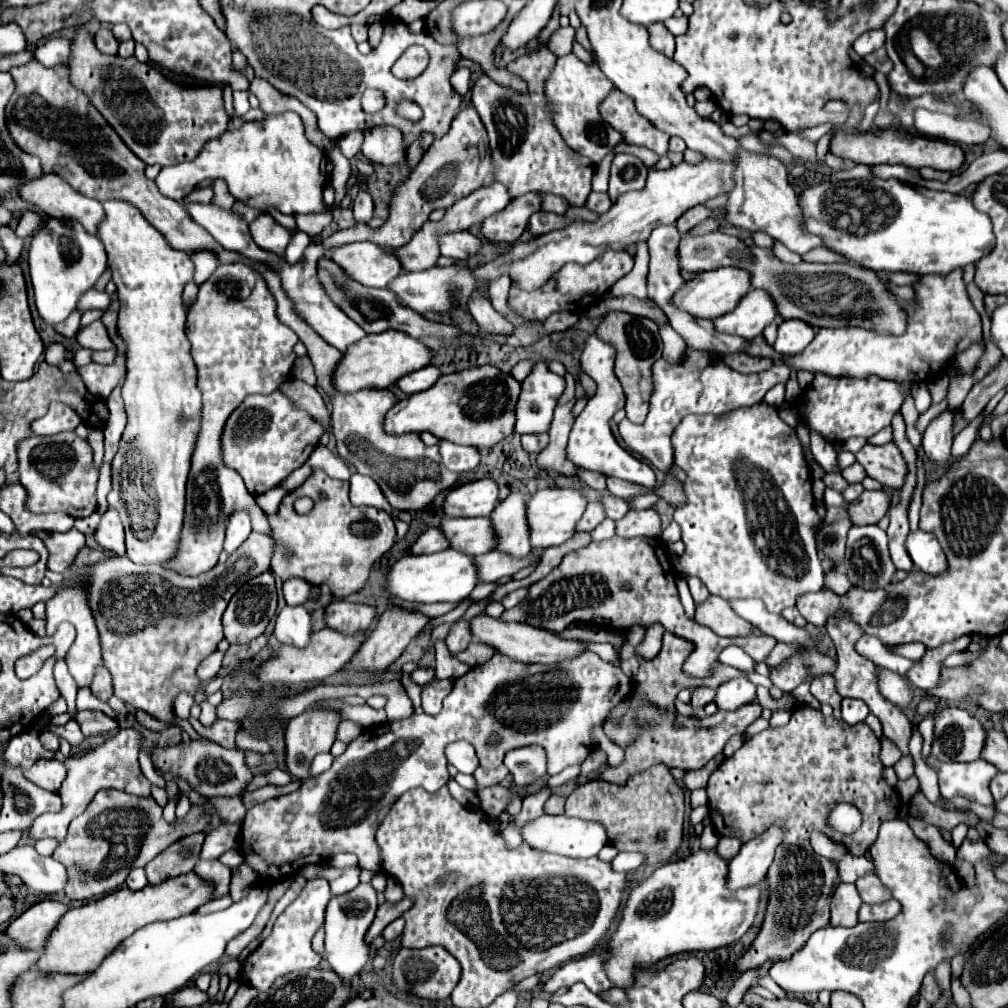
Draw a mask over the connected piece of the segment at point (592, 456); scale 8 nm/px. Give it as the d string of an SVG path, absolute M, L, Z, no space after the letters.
M591 410L591 414L583 414L583 422L575 422L573 430L571 430L571 440L567 446L567 454L571 456L571 460L585 470L593 470L599 472L603 476L615 476L621 480L629 480L633 484L645 486L645 488L655 488L655 472L649 464L637 460L635 456L631 456L625 448L621 448L609 428L609 422L603 422L603 418L607 418L607 414L595 414L595 410Z

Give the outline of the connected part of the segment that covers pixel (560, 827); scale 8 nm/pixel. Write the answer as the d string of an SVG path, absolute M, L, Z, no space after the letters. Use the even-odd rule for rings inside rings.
M543 814L535 820L529 820L521 826L521 836L523 840L543 852L555 852L571 858L591 858L597 856L599 850L607 844L607 832L603 832L603 826L597 822L583 822L579 818L569 818L569 816L549 816Z

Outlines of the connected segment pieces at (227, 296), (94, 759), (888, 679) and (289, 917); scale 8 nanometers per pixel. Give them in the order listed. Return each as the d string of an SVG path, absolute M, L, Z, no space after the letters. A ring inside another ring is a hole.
M243 262L221 264L219 270L215 270L215 274L199 288L197 302L189 308L187 338L191 342L193 360L199 368L197 384L199 384L199 390L203 392L203 420L201 420L201 434L197 438L197 446L195 446L195 454L193 454L189 482L187 482L187 508L185 508L185 522L181 528L179 548L177 548L175 556L171 558L171 562L167 560L163 564L165 568L175 570L177 574L199 576L199 574L211 570L219 560L229 516L235 510L249 508L255 502L255 498L243 486L243 480L239 478L239 474L235 474L235 470L227 470L223 466L223 460L219 454L219 434L223 432L225 418L239 406L239 402L243 402L245 396L271 394L291 374L291 366L295 362L293 346L297 344L297 334L289 326L279 322L275 310L277 310L277 302L275 302L273 294L269 292L263 276Z
M134 728L120 729L115 738L109 738L105 744L97 746L93 752L89 752L85 758L81 760L67 760L67 778L59 790L59 796L63 800L63 808L61 812L55 814L41 814L35 824L27 830L29 840L41 840L41 838L55 838L55 840L63 840L69 828L69 822L79 816L85 808L87 802L91 802L91 798L103 790L103 788L115 788L127 794L135 794L135 796L151 796L151 782L141 774L139 762L137 762L137 752L141 746L141 734Z
M887 668L879 670L879 688L887 700L891 700L895 706L907 706L911 702L911 688L905 676L891 672Z
M323 876L309 878L301 894L275 920L269 938L247 958L243 966L243 982L257 986L261 992L265 992L281 974L287 974L291 970L303 970L303 968L317 968L321 962L321 956L311 948L311 940L315 932L323 926L325 906L329 900L331 900L329 880Z

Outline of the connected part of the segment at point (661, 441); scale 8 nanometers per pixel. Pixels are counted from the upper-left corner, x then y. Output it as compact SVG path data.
M687 350L685 358L669 364L663 358L655 362L655 390L651 396L651 410L645 424L633 424L627 418L619 422L619 434L627 448L649 460L655 468L667 472L673 464L671 434L687 414L725 414L741 406L753 406L763 400L769 388L787 382L787 366L772 366L759 374L741 374L725 366L715 354Z

